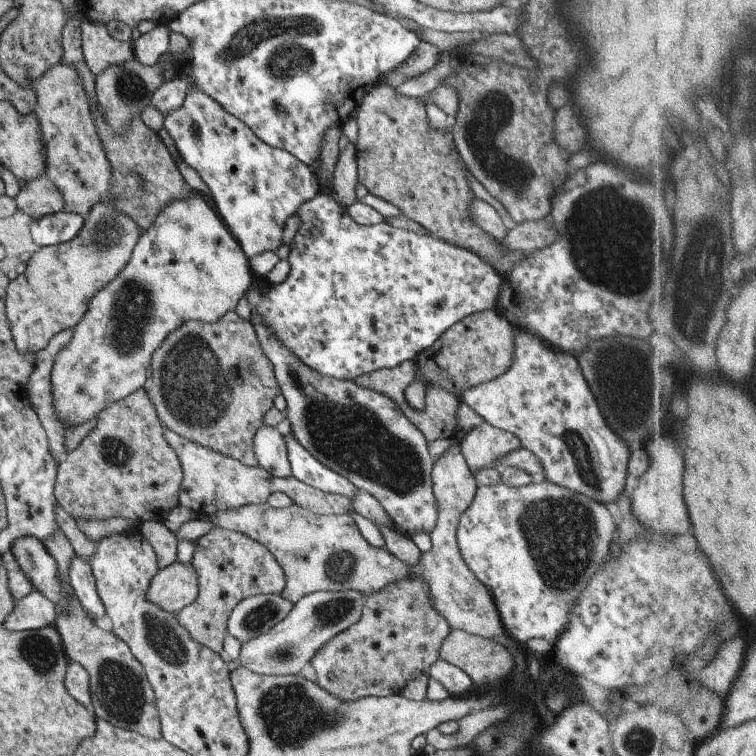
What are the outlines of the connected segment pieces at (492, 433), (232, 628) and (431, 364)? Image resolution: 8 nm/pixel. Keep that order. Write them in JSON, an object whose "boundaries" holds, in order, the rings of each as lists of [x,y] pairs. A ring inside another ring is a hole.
{"boundaries":[[[[486,421],[474,430],[465,433],[461,439],[461,450],[465,456],[467,467],[475,477],[480,470],[492,468],[492,464],[514,450],[520,450],[522,444],[519,438],[511,432],[498,430]]],[[[254,595],[244,598],[232,610],[227,622],[228,634],[241,644],[248,640],[268,634],[274,630],[289,614],[294,606],[282,595]]],[[[494,309],[472,313],[450,326],[430,348],[416,354],[418,376],[405,390],[405,396],[410,408],[424,410],[426,386],[436,384],[444,390],[452,392],[464,403],[462,396],[466,390],[472,390],[475,385],[484,384],[504,374],[514,358],[514,328]]]]}

